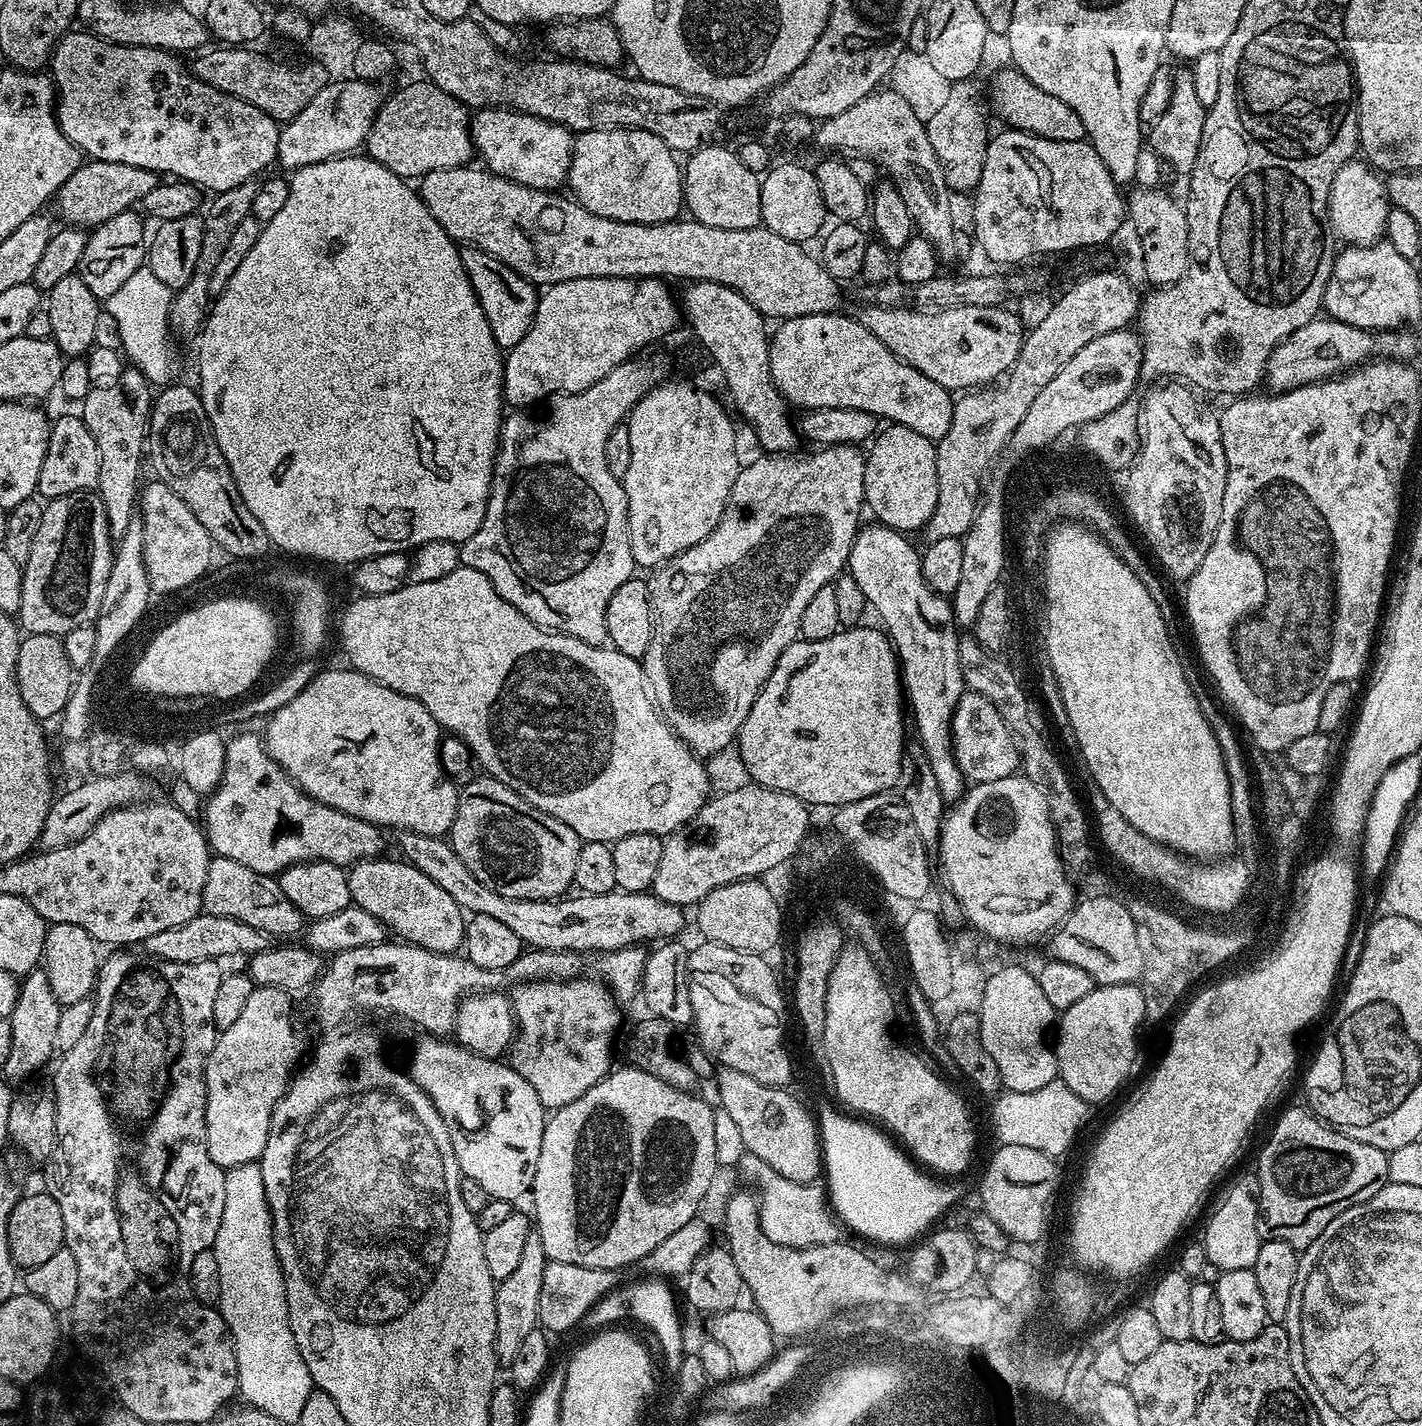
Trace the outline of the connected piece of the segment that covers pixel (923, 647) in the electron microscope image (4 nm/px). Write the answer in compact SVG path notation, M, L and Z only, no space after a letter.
M881 524L873 525L865 525L857 532L846 565L848 574L856 580L864 593L867 605L871 609L875 608L883 622L881 625L888 633L900 661L902 684L910 703L910 716L911 719L912 716L916 719L916 732L920 735L918 743L925 750L925 757L934 770L935 781L938 782L942 798L945 802L955 802L966 791L964 774L952 753L952 715L966 691L959 660L960 630L956 619L953 618L951 601L934 591L926 582L925 575L922 574L919 549L916 550L903 533Z

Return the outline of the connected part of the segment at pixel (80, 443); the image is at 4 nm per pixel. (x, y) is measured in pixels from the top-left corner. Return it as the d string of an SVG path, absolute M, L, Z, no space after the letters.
M79 415L53 419L48 430L48 445L42 458L42 470L38 470L36 492L45 501L57 500L59 496L69 496L75 492L91 492L98 486L99 469L98 442L94 442L94 434L90 434L83 419Z

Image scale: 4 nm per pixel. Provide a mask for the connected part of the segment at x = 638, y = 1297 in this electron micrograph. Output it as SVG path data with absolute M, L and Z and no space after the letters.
M644 1279L648 1280L634 1282L624 1288L618 1286L612 1289L587 1313L584 1319L585 1325L588 1324L592 1330L600 1330L617 1325L614 1323L628 1318L640 1322L654 1332L663 1352L662 1356L667 1372L672 1375L672 1378L679 1377L686 1349L684 1349L684 1328L676 1298L665 1279Z

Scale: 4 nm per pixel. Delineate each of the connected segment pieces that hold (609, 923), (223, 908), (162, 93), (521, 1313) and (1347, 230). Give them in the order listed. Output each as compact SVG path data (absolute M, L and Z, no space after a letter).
M400 832L398 838L400 838L401 852L399 852L399 855L407 863L413 864L418 870L422 870L422 874L426 874L431 880L438 882L438 886L442 886L442 890L446 890L446 894L450 894L450 898L454 898L454 902L458 902L458 906L463 908L465 913L472 916L490 914L490 918L495 918L497 922L505 924L508 929L514 930L514 934L518 934L521 945L532 950L541 952L578 952L581 954L613 952L623 948L647 945L647 940L660 942L665 938L679 937L676 935L684 928L685 909L679 904L667 904L664 900L652 895L651 891L621 892L617 890L606 894L598 894L597 896L575 894L576 896L569 895L567 898L558 900L506 898L494 890L490 890L490 886L478 882L478 878L474 878L474 874L470 874L470 870L466 870L466 862L462 862L462 858L458 858L458 854L444 836Z
M213 855L209 859L202 902L204 912L246 922L246 926L254 926L254 930L262 930L273 938L292 936L300 927L301 931L306 924L306 917L298 910L298 906L294 906L294 902L290 902L290 898L282 894L279 879L258 874L250 870L250 866L234 862L234 858Z
M69 30L62 39L56 43L56 49L52 51L50 61L50 75L58 89L58 103L54 109L56 121L66 134L66 138L85 157L101 160L102 162L122 162L126 166L138 166L157 174L169 172L169 177L180 182L187 182L215 194L222 190L234 190L242 186L248 180L256 180L261 174L267 173L271 164L277 163L278 138L280 137L281 125L270 114L250 106L250 102L242 102L242 98L228 96L225 92L214 90L206 82L195 79L192 69L187 63L183 64L181 57L174 52L164 52L161 48L147 48L146 46L128 46L126 44L110 44L107 40L93 34L88 30Z
M535 1230L526 1242L526 1250L522 1250L522 1259L519 1260L514 1274L510 1278L499 1281L496 1286L496 1358L501 1365L510 1366L514 1358L522 1350L522 1341L531 1332L537 1331L540 1324L540 1299L542 1298L542 1278L546 1274L548 1255L540 1241L540 1235Z
M1351 160L1339 168L1328 199L1329 225L1352 246L1373 244L1384 236L1389 202L1385 181L1362 160Z

